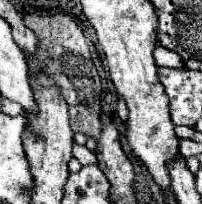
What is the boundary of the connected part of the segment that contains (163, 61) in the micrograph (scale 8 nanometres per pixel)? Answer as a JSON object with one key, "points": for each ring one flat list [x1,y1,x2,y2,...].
{"points":[[161,45,155,49,155,63,159,67,183,67,181,57,175,51,169,51,169,49,161,47]]}

